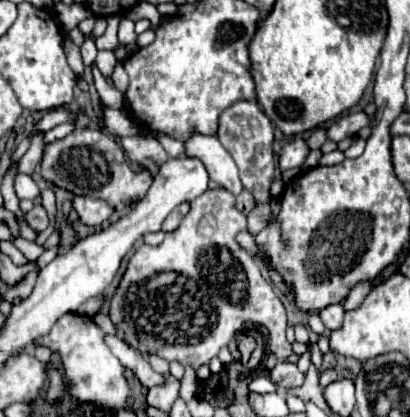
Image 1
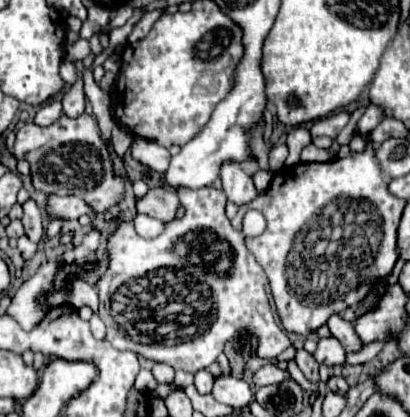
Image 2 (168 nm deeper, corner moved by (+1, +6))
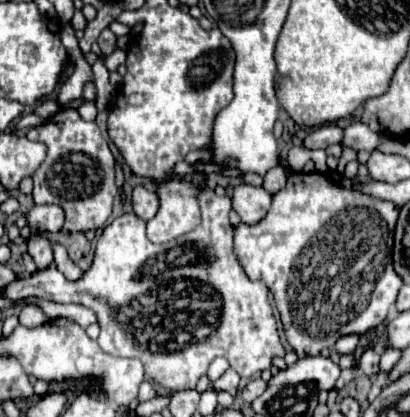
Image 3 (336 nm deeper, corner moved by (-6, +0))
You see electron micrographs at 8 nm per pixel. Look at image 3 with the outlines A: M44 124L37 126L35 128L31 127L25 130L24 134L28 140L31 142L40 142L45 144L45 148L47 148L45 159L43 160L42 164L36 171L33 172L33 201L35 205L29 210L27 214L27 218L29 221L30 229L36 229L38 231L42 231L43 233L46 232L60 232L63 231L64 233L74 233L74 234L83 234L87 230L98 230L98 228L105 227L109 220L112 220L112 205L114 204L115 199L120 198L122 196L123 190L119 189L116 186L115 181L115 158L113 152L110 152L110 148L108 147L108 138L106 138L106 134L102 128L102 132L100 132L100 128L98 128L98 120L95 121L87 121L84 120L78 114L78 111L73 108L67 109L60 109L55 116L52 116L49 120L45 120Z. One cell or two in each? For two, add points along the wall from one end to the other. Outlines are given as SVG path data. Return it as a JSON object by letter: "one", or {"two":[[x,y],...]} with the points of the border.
{"A":{"two":[[35,205],[56,203],[64,213],[65,219],[62,230]]}}

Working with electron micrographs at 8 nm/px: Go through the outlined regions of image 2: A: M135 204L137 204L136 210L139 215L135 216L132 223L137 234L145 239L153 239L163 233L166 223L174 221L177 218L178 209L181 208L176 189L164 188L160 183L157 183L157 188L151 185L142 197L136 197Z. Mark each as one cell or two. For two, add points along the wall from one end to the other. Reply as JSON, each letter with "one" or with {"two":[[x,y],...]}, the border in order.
{"A":{"two":[[139,214],[157,217],[165,223]]}}

